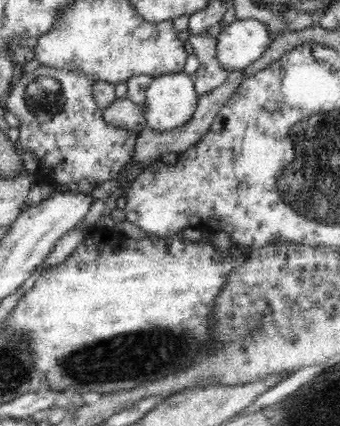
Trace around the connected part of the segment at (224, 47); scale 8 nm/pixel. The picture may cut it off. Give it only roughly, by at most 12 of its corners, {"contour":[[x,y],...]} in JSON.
{"contour":[[236,19],[216,36],[216,58],[242,70],[269,47],[268,27]]}

